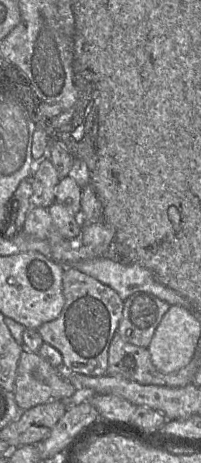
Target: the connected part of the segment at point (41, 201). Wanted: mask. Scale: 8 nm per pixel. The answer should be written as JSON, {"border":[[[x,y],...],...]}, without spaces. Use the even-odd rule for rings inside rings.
{"border":[[[47,156],[35,165],[29,179],[33,189],[31,207],[48,209],[55,202],[55,188],[60,178]]]}

